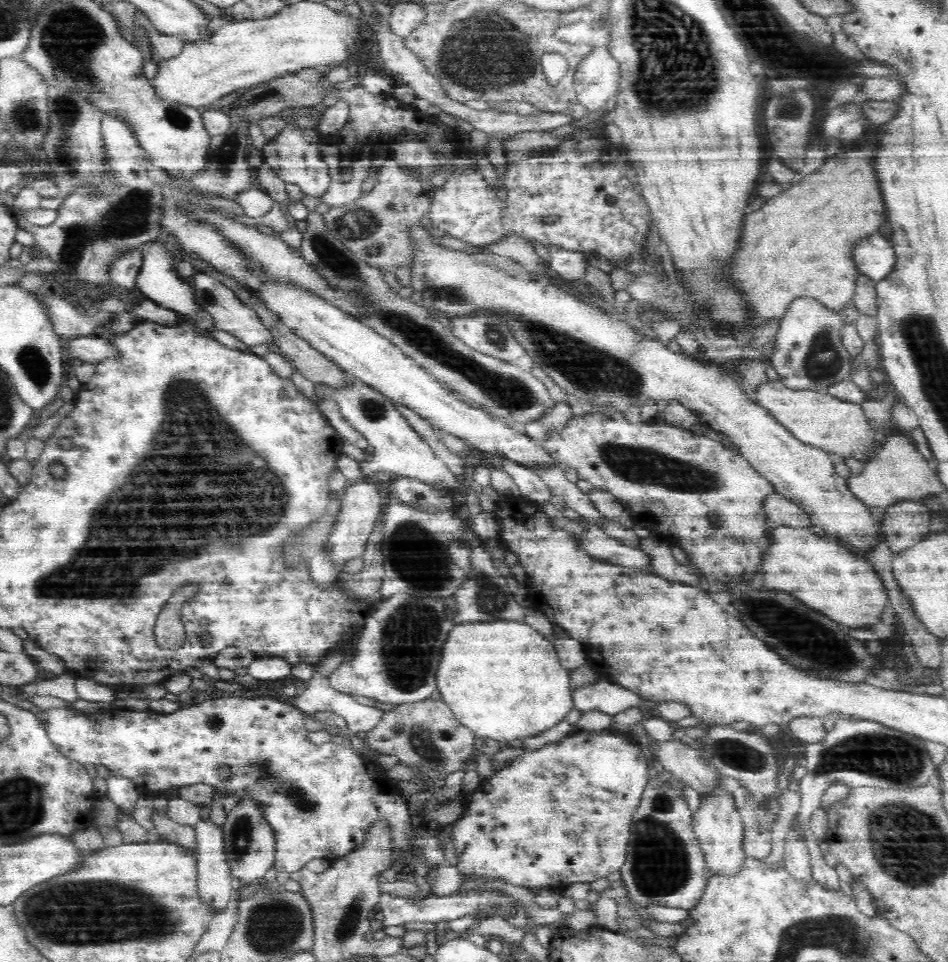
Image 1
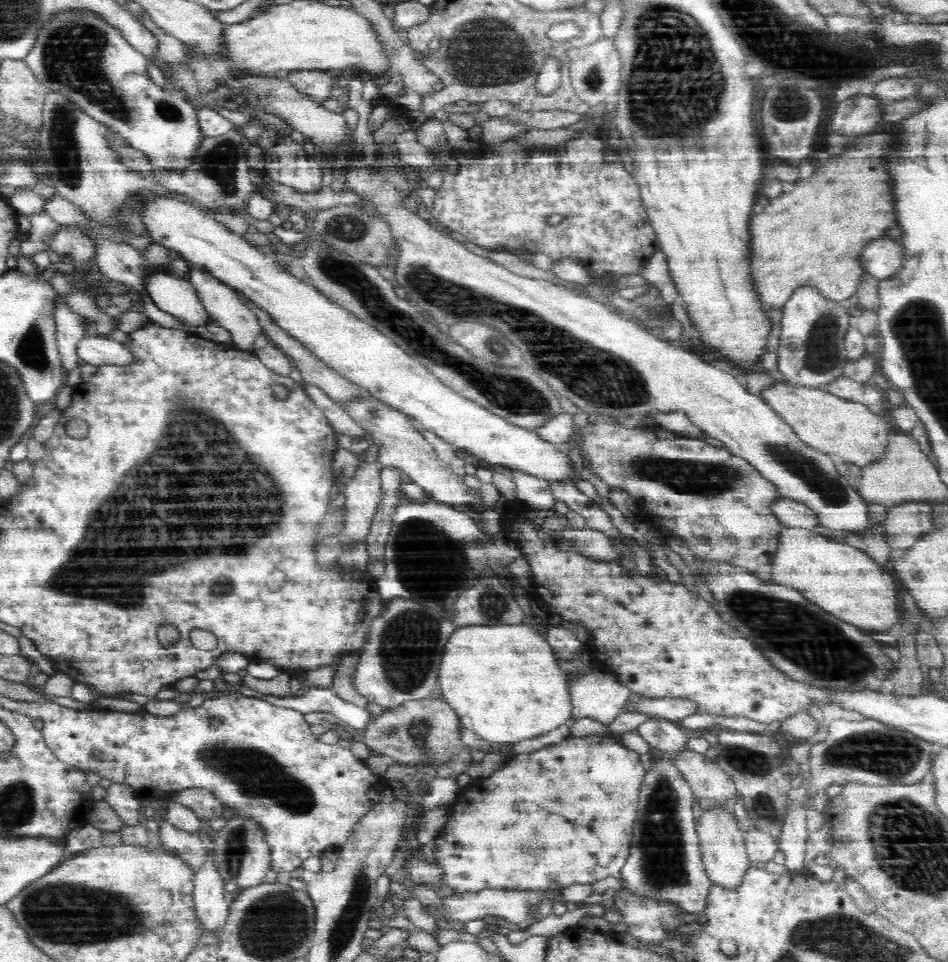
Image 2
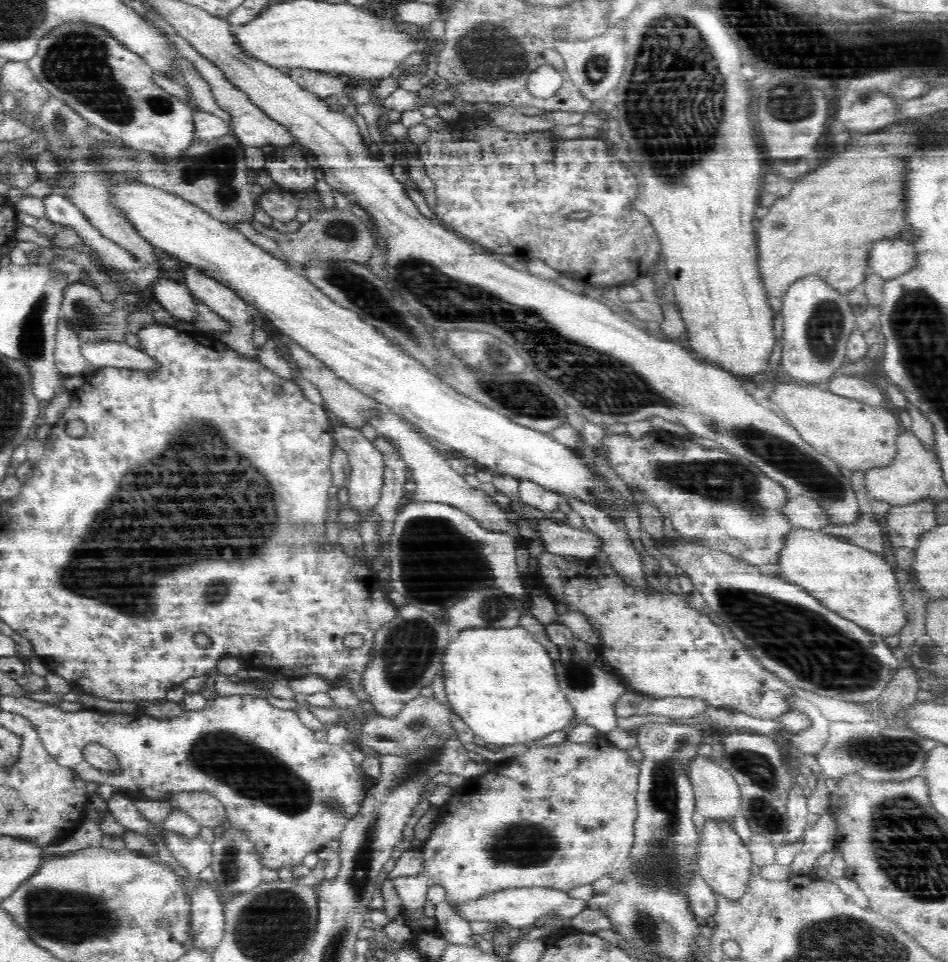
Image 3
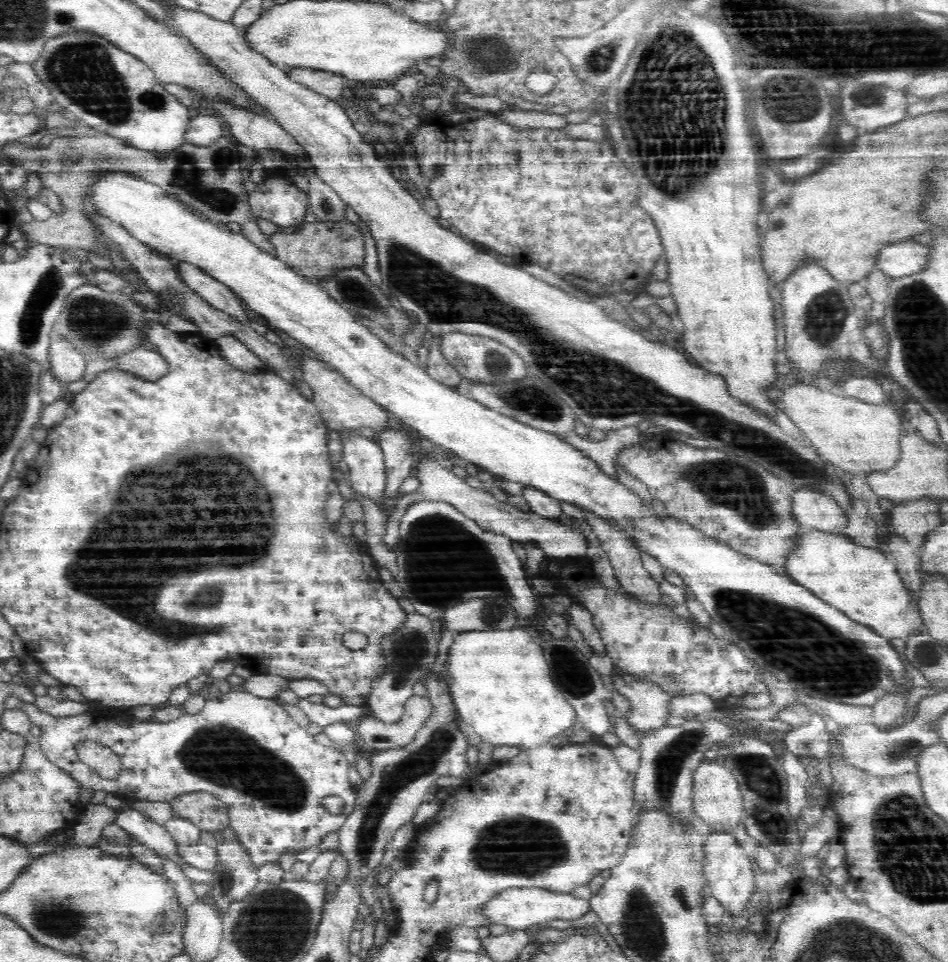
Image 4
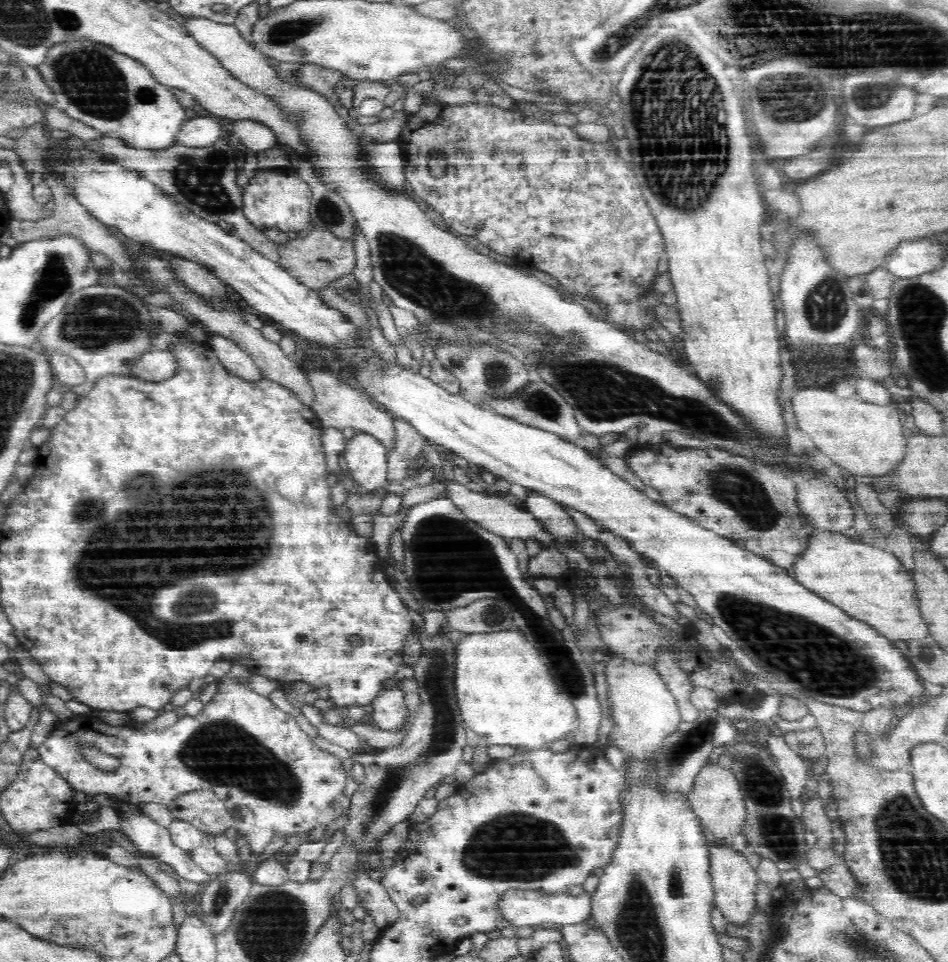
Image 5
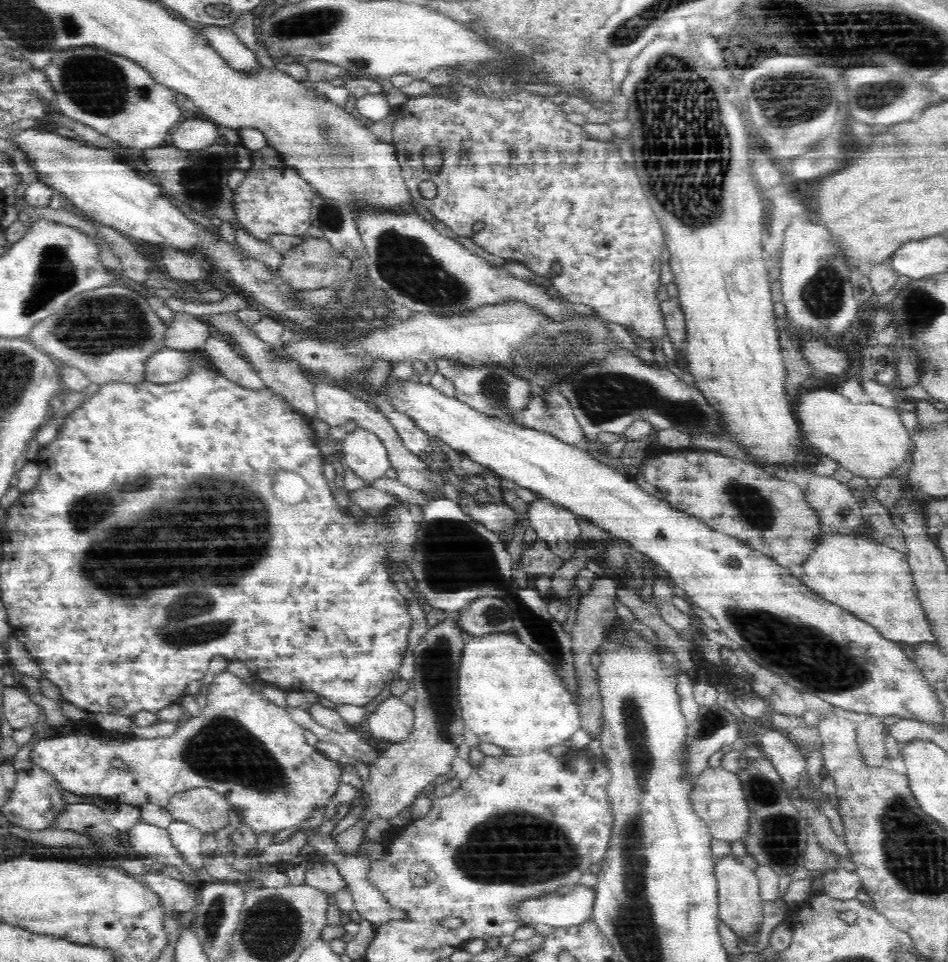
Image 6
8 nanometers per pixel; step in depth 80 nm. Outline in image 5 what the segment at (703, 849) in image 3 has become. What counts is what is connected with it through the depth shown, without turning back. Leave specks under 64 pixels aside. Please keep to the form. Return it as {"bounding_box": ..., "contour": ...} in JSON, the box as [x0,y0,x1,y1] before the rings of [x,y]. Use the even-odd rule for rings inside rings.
{"bounding_box":[710,841,760,928],"contour":[[[728,841],[721,847],[712,847],[710,857],[717,909],[730,924],[742,928],[750,922],[750,916],[754,912],[760,912],[756,903],[756,888],[759,882],[756,871],[746,860],[745,854],[731,849]]]}

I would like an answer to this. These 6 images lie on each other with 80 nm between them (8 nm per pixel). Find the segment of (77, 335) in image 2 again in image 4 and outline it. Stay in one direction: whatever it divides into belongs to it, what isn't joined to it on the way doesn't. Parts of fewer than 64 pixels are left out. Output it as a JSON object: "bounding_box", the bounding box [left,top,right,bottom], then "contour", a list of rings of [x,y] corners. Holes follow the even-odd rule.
{"bounding_box":[49,341,85,386],"contour":[[[64,341],[49,344],[49,367],[53,377],[64,386],[85,378],[85,361],[78,351]]]}

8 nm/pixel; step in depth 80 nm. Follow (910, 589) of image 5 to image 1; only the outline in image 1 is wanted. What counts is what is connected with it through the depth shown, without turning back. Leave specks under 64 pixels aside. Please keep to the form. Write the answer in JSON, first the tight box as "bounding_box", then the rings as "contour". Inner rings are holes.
{"bounding_box":[760,527,891,628],"contour":[[[776,527],[771,536],[775,543],[767,552],[766,562],[760,566],[760,570],[765,570],[763,584],[796,592],[808,606],[846,626],[866,628],[880,624],[891,598],[890,592],[886,592],[887,585],[864,556],[828,538],[831,537],[814,534],[810,528]]]}

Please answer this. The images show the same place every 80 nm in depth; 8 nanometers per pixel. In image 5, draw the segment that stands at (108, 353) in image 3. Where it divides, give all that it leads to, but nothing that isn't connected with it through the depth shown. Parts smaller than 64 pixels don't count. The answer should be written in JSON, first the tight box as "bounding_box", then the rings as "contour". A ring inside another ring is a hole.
{"bounding_box":[135,350,180,382],"contour":[[[150,350],[139,366],[135,368],[135,376],[148,382],[164,382],[178,374],[180,363],[171,350]]]}

